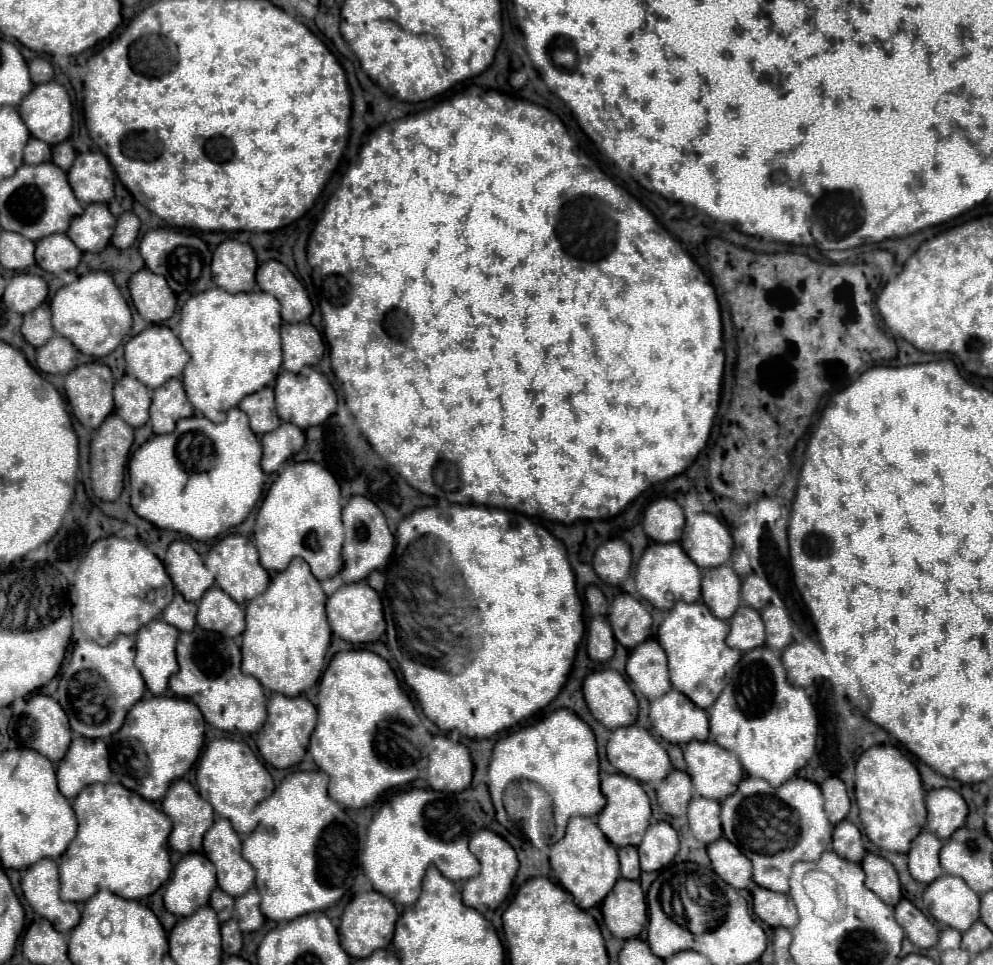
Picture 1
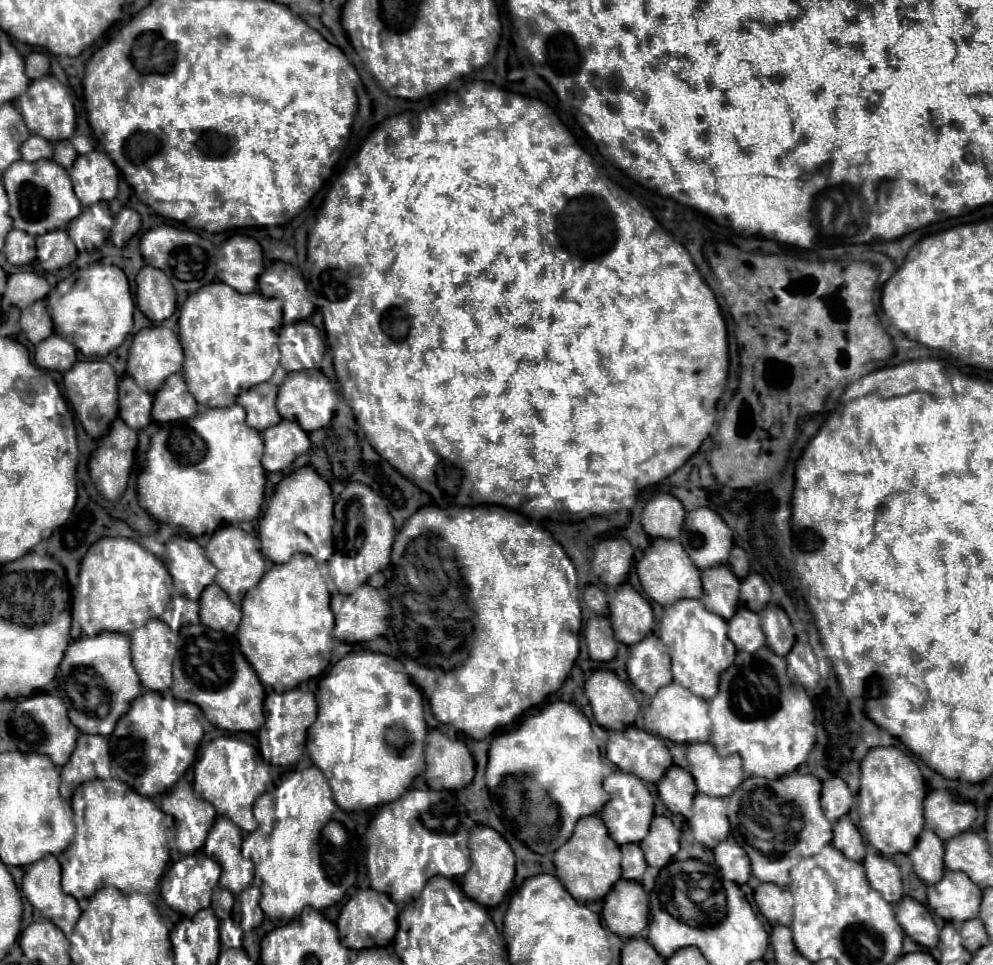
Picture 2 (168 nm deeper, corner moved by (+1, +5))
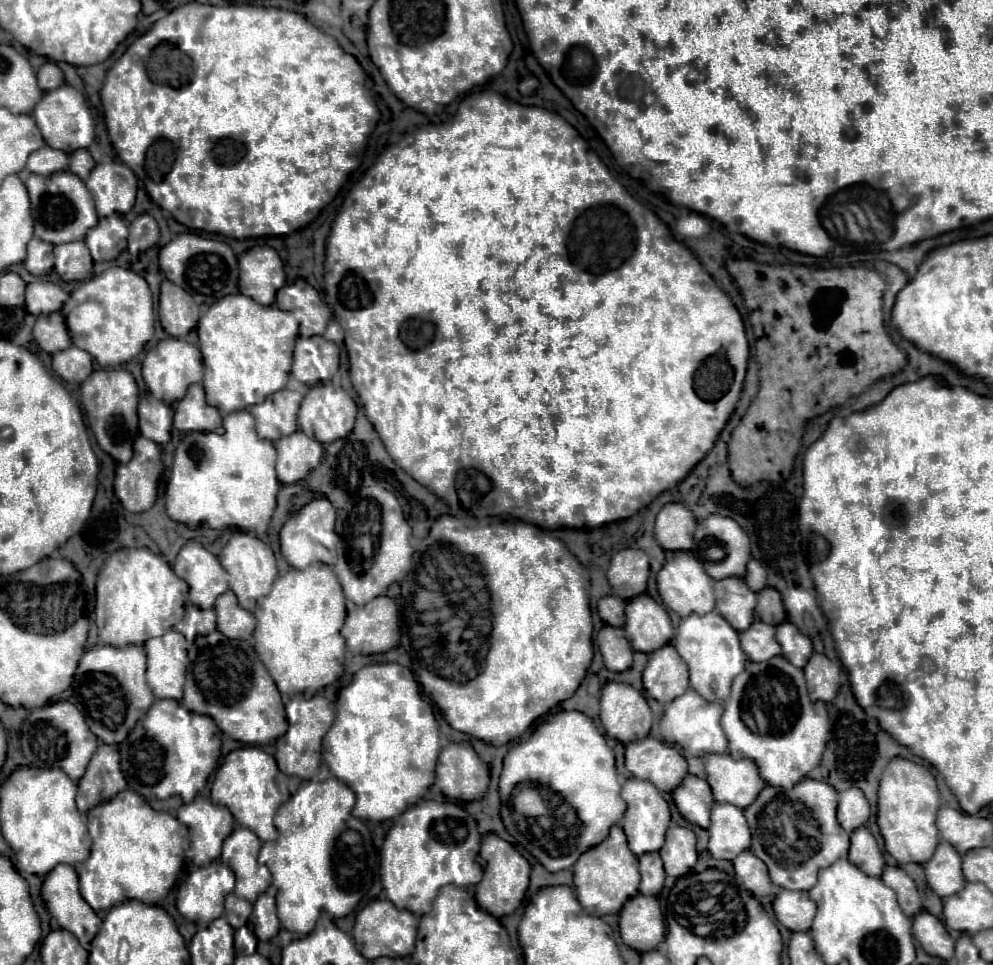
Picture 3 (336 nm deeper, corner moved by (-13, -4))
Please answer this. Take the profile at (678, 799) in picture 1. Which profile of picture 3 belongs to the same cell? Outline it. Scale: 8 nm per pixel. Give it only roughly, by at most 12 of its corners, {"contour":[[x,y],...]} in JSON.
{"contour":[[687,774],[673,800],[687,822],[709,828],[715,800],[703,778]]}

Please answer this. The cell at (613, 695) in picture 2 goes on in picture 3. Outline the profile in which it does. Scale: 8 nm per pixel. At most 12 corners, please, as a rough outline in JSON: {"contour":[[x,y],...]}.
{"contour":[[621,682],[603,686],[599,716],[623,744],[647,738],[651,708]]}

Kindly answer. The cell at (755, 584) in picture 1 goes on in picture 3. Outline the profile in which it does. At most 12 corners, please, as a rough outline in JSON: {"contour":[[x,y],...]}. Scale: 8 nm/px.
{"contour":[[775,588],[757,592],[755,614],[765,624],[787,620]]}

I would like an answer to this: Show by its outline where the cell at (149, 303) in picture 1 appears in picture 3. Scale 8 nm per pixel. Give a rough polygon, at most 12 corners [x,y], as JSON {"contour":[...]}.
{"contour":[[165,280],[159,320],[167,334],[183,338],[197,326],[199,306]]}

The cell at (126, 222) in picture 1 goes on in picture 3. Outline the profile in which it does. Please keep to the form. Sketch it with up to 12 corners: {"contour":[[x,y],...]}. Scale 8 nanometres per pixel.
{"contour":[[141,214],[129,226],[129,252],[159,242],[153,216]]}

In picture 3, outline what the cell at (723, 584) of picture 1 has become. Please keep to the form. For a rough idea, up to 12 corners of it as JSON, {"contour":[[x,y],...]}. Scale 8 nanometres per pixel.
{"contour":[[741,578],[715,584],[717,612],[739,632],[753,622],[755,592]]}

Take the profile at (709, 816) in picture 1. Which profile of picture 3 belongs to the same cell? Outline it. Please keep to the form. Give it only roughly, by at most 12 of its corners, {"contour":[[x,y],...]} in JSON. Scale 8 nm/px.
{"contour":[[715,804],[709,852],[733,860],[751,846],[741,808]]}

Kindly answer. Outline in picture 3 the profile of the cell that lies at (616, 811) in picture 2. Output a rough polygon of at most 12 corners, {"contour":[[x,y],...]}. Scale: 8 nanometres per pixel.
{"contour":[[629,778],[621,822],[631,852],[661,850],[671,812],[651,782]]}

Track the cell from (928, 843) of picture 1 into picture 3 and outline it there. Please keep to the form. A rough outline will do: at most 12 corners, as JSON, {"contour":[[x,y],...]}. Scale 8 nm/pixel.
{"contour":[[947,842],[923,868],[941,898],[965,886],[961,856]]}

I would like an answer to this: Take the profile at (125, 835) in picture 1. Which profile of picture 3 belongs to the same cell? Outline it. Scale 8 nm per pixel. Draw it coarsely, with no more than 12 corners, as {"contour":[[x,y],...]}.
{"contour":[[127,789],[88,812],[77,864],[97,910],[157,904],[175,886],[186,826]]}

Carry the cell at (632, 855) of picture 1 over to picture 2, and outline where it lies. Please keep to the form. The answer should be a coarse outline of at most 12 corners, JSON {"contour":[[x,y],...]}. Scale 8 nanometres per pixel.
{"contour":[[637,843],[621,847],[623,879],[641,883],[647,873]]}

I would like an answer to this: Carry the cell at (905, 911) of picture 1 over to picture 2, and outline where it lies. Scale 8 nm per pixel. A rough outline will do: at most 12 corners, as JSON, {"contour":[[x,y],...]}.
{"contour":[[911,897],[897,907],[897,921],[919,945],[933,949],[939,928],[929,909]]}

